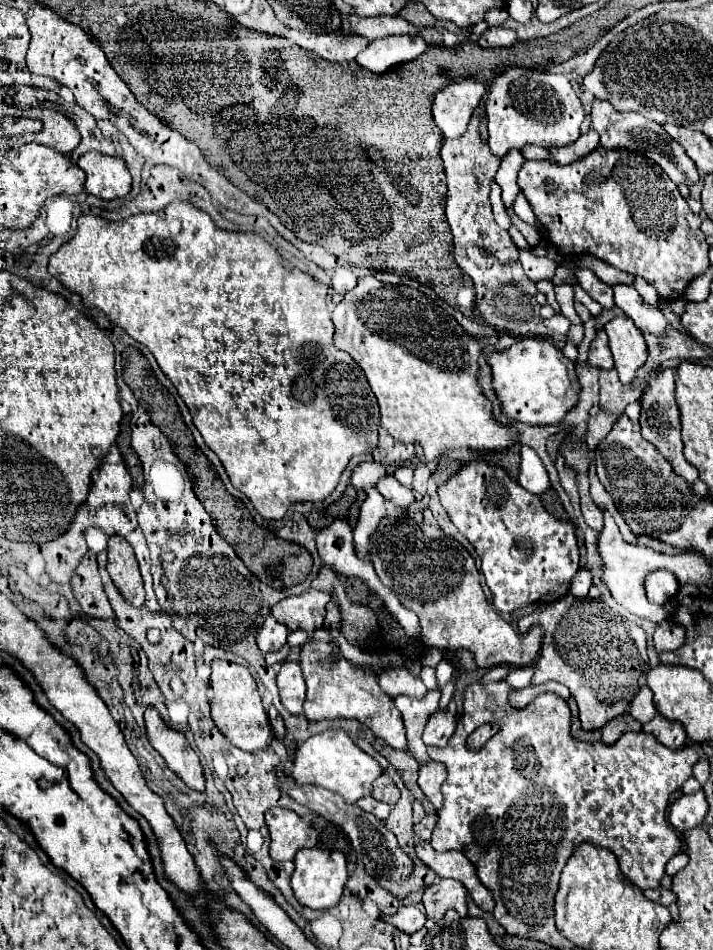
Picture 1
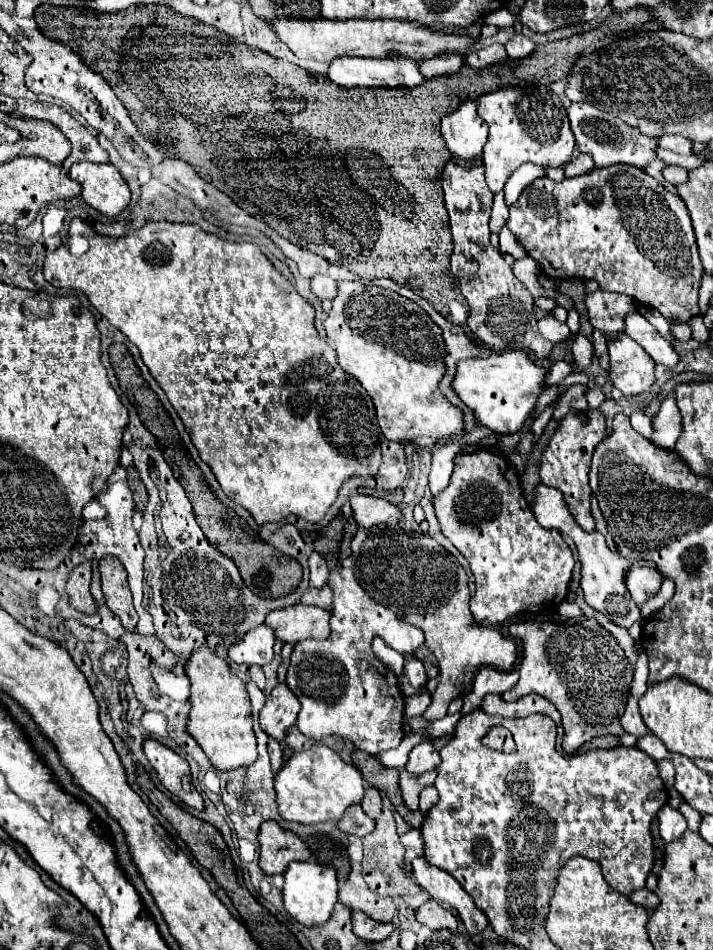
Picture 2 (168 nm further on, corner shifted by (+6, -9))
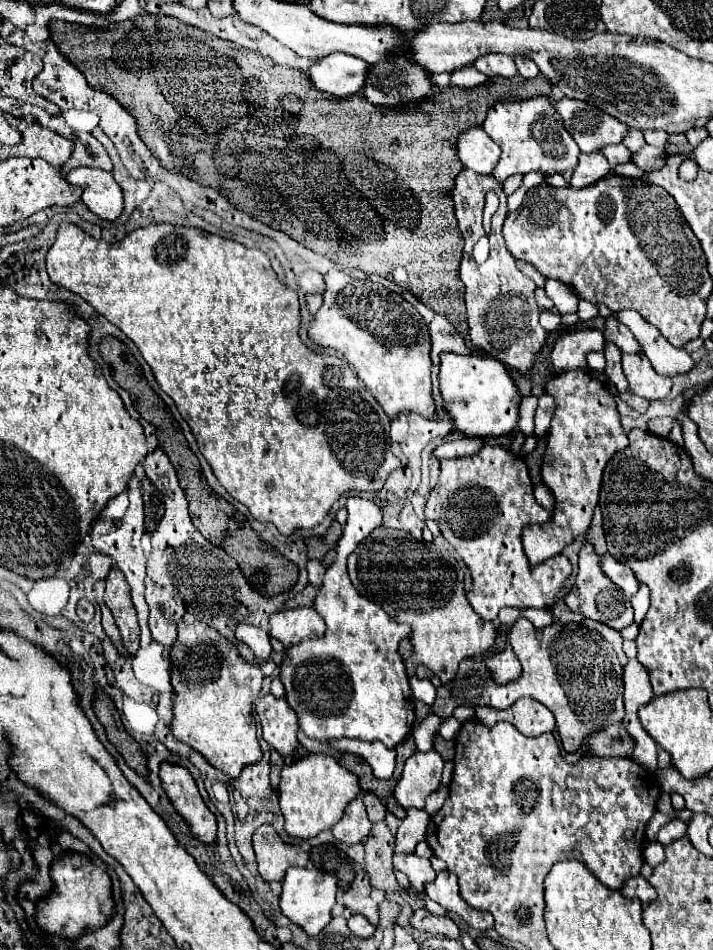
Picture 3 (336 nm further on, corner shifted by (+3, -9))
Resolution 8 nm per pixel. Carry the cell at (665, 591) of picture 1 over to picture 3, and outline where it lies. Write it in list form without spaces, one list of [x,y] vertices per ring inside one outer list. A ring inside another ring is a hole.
[[[606,554],[606,556],[602,556],[602,570],[604,570],[604,574],[618,586],[618,588],[622,588],[622,592],[630,598],[630,596],[634,596],[638,590],[640,590],[640,582],[638,582],[638,578],[634,578],[634,572],[626,566],[626,564],[622,564],[622,562],[618,562],[614,556],[610,556],[610,554]]]

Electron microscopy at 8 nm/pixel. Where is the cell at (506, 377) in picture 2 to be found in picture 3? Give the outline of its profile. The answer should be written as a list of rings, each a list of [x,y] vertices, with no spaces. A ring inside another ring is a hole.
[[[440,356],[440,392],[448,414],[454,418],[456,430],[466,436],[504,436],[518,428],[522,396],[518,386],[502,362],[488,356]]]

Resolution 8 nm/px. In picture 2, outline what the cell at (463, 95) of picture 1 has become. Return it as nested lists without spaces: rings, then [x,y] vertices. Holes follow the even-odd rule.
[[[473,100],[463,102],[453,114],[443,116],[441,134],[453,156],[461,160],[475,160],[487,142],[487,124],[479,118]]]

